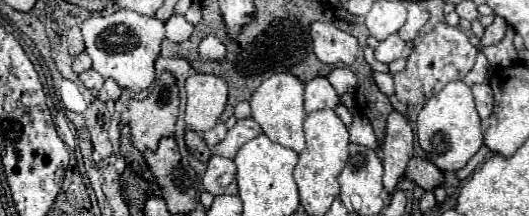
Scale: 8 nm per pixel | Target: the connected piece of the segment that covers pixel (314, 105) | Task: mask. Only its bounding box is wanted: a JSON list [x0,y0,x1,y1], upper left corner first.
[304,77,354,113]

